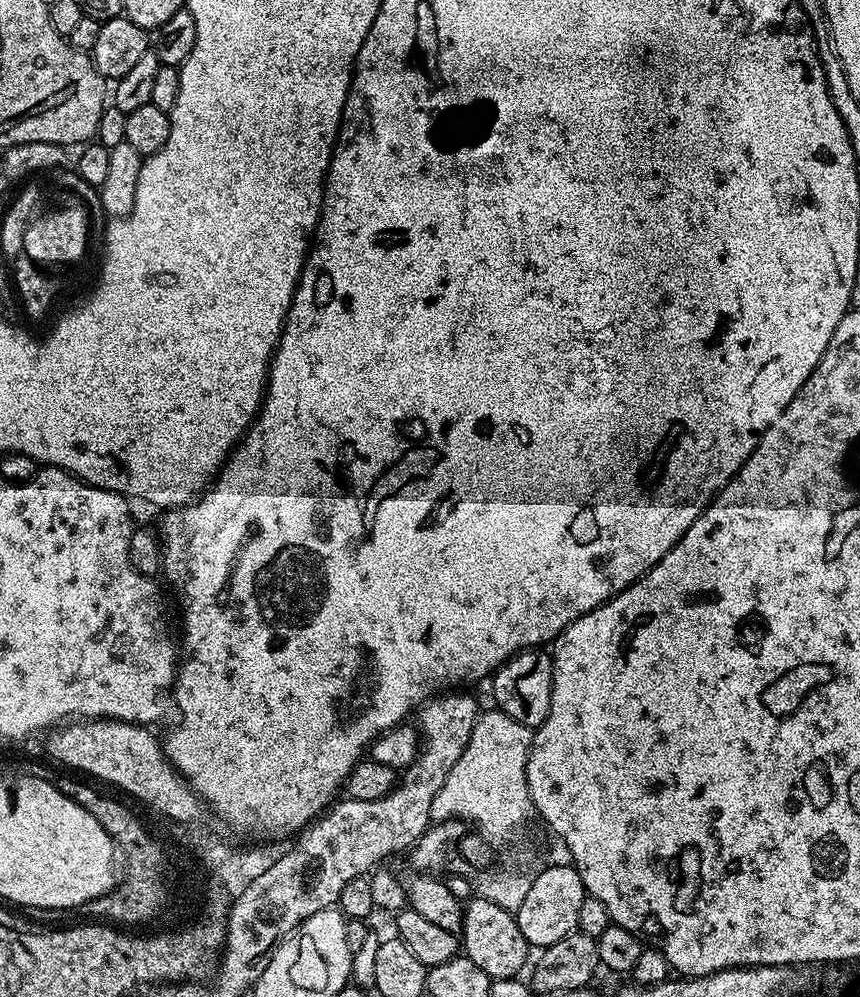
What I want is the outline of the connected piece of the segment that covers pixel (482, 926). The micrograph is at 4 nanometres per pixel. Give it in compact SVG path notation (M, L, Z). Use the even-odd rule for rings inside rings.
M482 894L473 895L471 899L463 905L464 910L464 926L462 929L462 952L468 957L470 962L474 962L474 966L478 966L478 970L482 970L492 980L510 980L521 975L520 971L527 969L530 964L530 956L528 960L528 952L530 953L530 945L526 942L526 938L522 938L522 930L518 930L518 922L515 915L507 912L502 906L498 906L493 900L486 899Z

